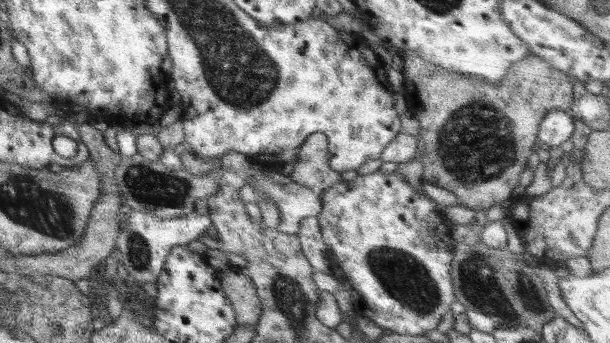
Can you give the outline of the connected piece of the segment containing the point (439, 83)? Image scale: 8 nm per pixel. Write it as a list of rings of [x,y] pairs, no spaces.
[[[407,51],[402,54],[403,68],[402,73],[404,76],[404,92],[408,100],[408,106],[413,112],[415,118],[420,122],[419,135],[417,140],[419,142],[418,156],[424,166],[424,173],[422,178],[428,182],[445,188],[449,192],[453,192],[456,198],[463,202],[463,205],[472,209],[484,209],[490,208],[495,204],[500,204],[501,201],[510,199],[510,194],[515,190],[515,187],[519,185],[519,176],[524,171],[527,164],[527,158],[533,154],[536,150],[535,144],[538,142],[537,133],[540,127],[541,121],[545,118],[545,115],[551,110],[563,110],[570,112],[570,109],[574,103],[574,90],[573,84],[569,79],[569,75],[564,72],[553,68],[544,58],[529,54],[523,60],[513,63],[506,75],[498,83],[489,83],[479,75],[466,75],[465,73],[458,73],[448,71],[447,69],[438,67],[432,62],[425,62],[420,56],[417,56],[412,51]]]

